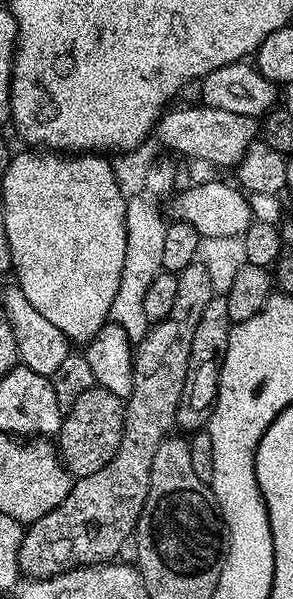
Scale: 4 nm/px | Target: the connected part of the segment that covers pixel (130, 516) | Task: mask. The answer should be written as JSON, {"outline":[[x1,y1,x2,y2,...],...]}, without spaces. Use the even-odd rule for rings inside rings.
{"outline":[[192,262,176,275,178,281,177,298,170,309,170,317,161,323,149,326,141,343,135,344,133,361,133,391,126,398,124,409,124,432,118,445,118,453,98,473,82,477,73,482,69,495,52,512,40,520,27,524,24,540,20,543,18,561,20,570,30,579,49,579,61,575,63,571,73,571,76,567,90,567,94,563,111,563,124,547,124,542,133,538,136,523,140,520,146,505,146,493,150,489,151,466,158,447,170,435,176,421,176,410,186,385,186,369,190,361,190,341,194,341,194,328,202,321,202,312,210,305,213,292,210,276,204,265]]}

